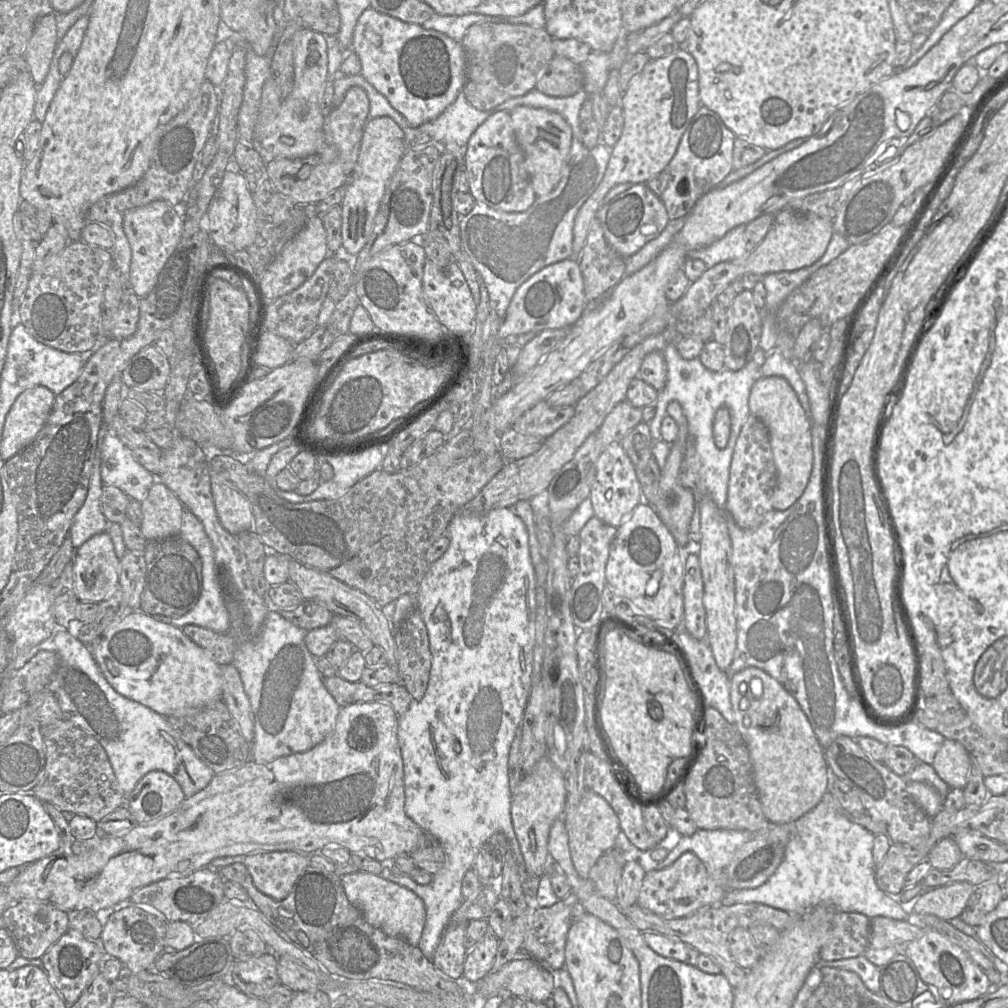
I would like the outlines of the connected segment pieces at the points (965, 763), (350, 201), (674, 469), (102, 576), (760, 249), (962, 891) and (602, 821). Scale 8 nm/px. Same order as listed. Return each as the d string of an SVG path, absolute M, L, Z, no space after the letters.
M945 739L931 766L950 788L963 789L968 781L971 757L961 743Z
M382 116L366 123L358 161L345 186L345 195L341 202L341 251L346 257L356 256L366 244L386 186L406 151L404 132L392 118Z
M672 401L668 404L667 414L676 421L678 425L678 435L676 440L670 444L669 455L665 465L661 468L660 484L655 499L646 502L652 506L660 520L673 536L676 544L681 549L688 549L689 525L698 504L698 495L684 488L679 482L679 473L682 471L682 461L684 459L684 451L687 447L687 438L689 435L688 422L683 413L682 406L678 401Z
M106 531L92 536L76 549L72 561L74 591L79 600L99 603L119 588L120 560Z
M785 207L775 214L774 223L762 242L743 258L720 262L707 268L708 276L731 277L731 280L744 274L764 276L768 273L793 271L807 267L819 260L825 253L834 234L833 219L820 217L812 212L801 212Z
M954 882L931 889L914 901L901 903L901 907L907 914L930 914L947 921L960 916L974 889L967 882Z
M585 790L576 806L567 806L566 801L562 818L568 832L570 854L575 870L579 876L588 878L589 871L597 860L615 845L616 837L621 832L619 819L611 805L601 795L588 790Z

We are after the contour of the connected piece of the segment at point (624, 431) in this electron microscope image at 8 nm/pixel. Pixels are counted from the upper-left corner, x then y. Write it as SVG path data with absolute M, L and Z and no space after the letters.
M629 401L619 402L606 416L599 428L598 437L603 447L619 443L636 425L642 422L642 408Z

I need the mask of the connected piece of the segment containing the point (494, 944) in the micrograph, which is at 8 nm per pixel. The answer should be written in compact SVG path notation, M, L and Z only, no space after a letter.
M492 931L487 934L466 953L463 977L471 982L477 982L492 971L494 958L500 939Z

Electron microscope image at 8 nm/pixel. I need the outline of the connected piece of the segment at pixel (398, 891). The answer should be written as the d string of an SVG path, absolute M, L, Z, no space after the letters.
M358 871L340 878L347 899L369 924L387 935L401 937L413 946L418 945L426 921L425 905L419 896L404 886L368 872Z

